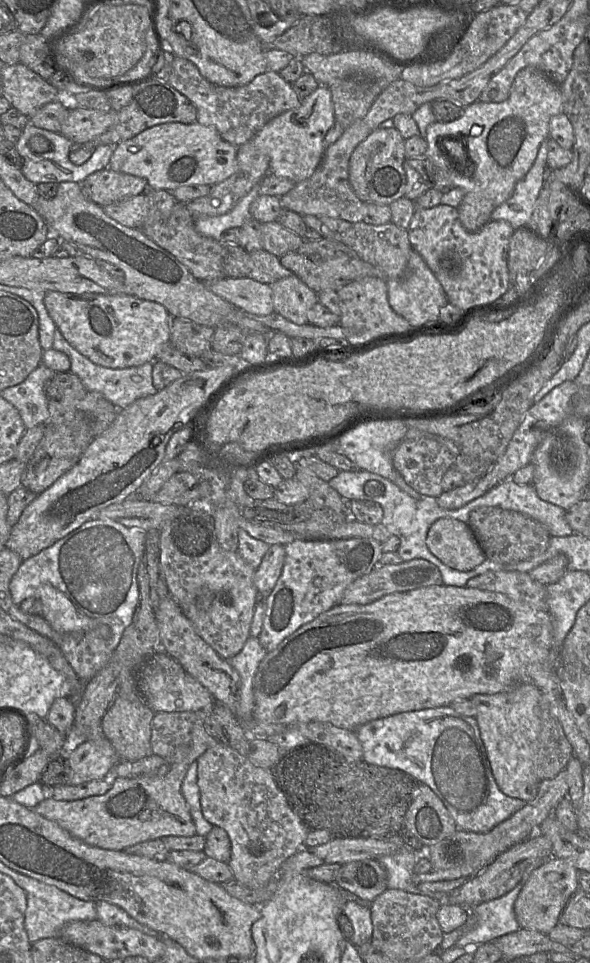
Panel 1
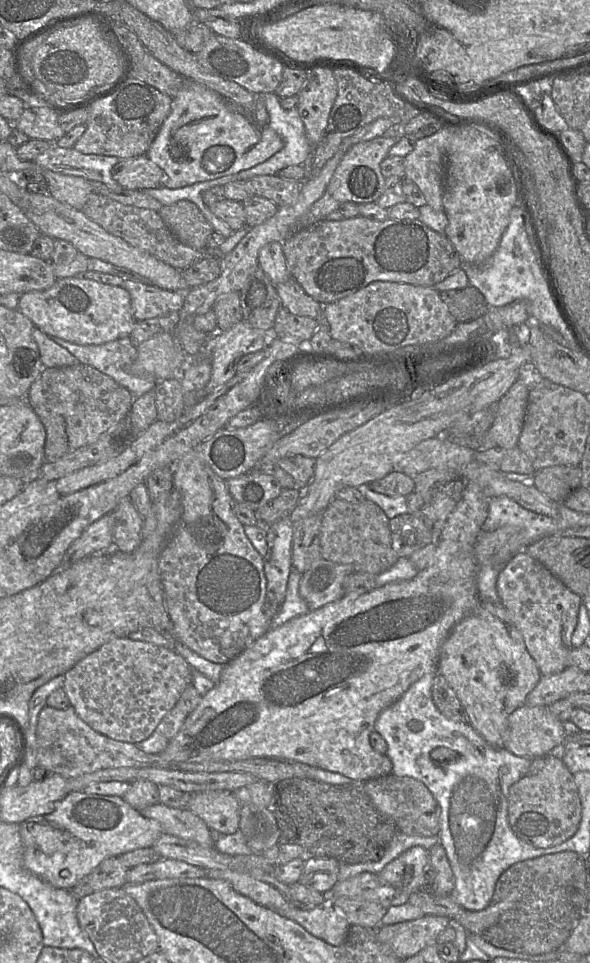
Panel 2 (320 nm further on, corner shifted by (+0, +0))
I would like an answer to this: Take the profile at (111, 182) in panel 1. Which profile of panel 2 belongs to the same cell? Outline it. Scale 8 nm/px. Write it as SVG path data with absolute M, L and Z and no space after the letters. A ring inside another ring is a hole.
M146 154L121 159L112 168L112 177L125 190L159 188L165 183L164 171Z

